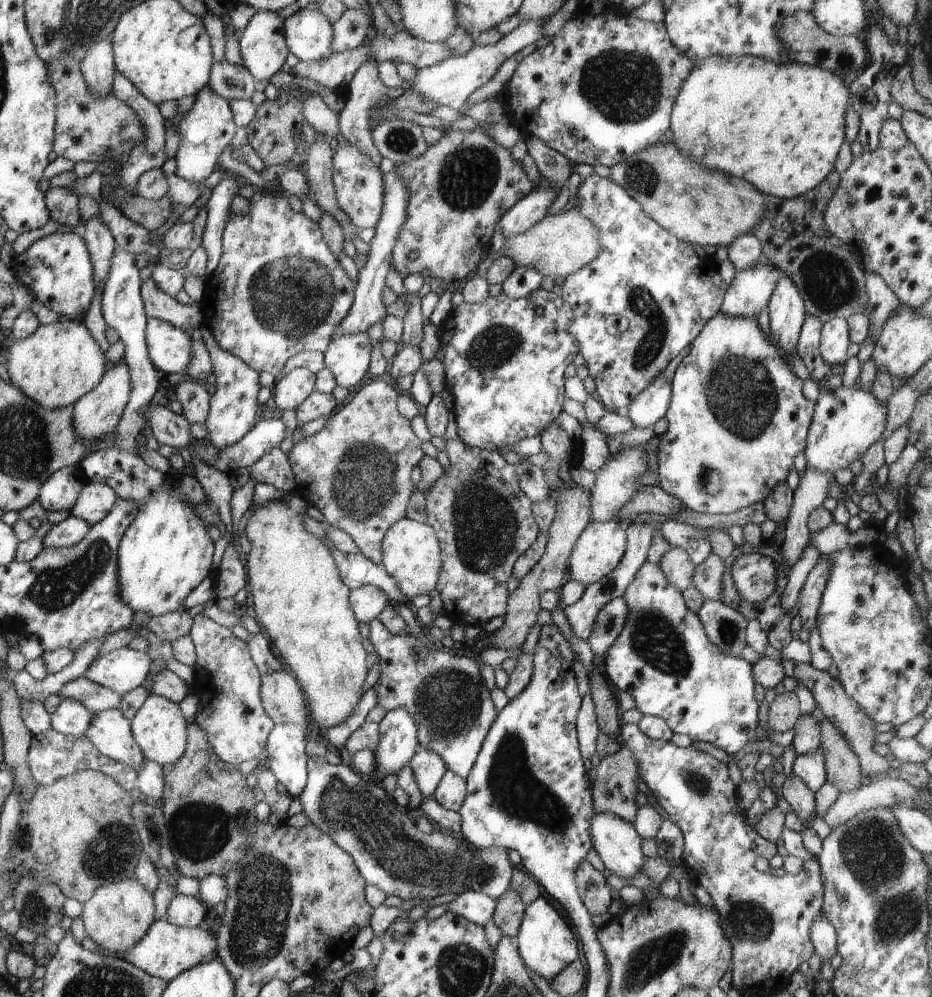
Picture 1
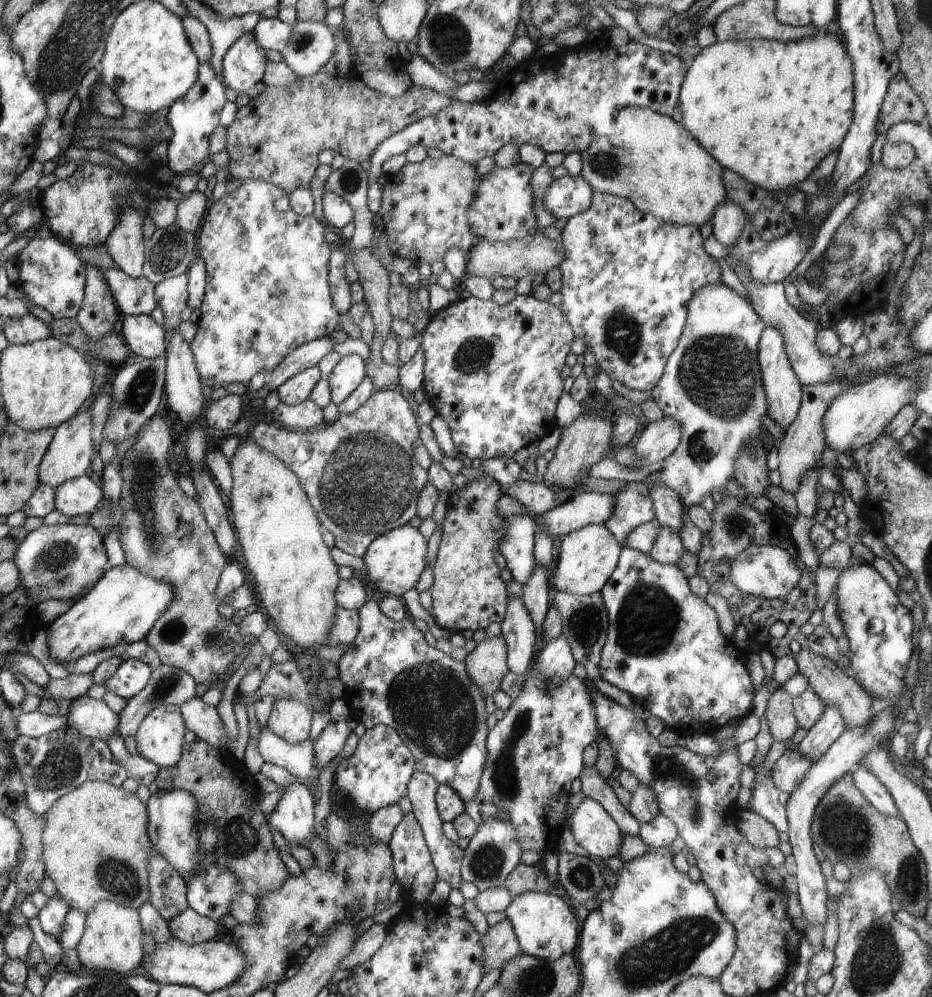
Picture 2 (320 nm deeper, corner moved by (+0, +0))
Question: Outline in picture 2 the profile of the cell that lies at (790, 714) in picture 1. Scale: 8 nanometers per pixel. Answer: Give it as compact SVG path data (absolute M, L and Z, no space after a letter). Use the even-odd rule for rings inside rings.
M782 686L770 695L764 708L766 722L775 741L790 741L799 724L794 716L793 697Z

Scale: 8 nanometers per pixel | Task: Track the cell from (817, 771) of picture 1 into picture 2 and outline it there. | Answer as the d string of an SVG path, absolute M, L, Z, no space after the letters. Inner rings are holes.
M826 703L821 717L807 730L796 748L816 762L847 729L847 722L837 706Z

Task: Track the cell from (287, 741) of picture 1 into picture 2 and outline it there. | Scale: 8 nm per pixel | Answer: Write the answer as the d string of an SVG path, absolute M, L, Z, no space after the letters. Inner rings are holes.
M300 780L283 788L282 798L271 813L265 814L269 826L278 832L289 844L307 846L315 835L314 803L315 798L310 788Z

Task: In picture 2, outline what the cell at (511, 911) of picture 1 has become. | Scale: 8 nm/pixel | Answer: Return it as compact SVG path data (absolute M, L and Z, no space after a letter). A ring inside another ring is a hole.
M507 918L489 926L481 940L484 964L482 968L485 974L494 969L502 970L521 952L516 933Z

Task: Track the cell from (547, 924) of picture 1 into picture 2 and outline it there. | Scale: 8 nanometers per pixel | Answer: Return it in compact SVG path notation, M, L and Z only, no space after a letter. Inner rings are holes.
M534 891L525 892L514 897L505 913L516 933L522 953L545 961L576 953L581 929L580 919L577 917L576 911L557 895Z

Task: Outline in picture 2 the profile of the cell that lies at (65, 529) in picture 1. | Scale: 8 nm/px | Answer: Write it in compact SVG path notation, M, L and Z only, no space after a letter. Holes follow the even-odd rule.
M70 522L63 525L42 525L24 537L15 548L12 560L20 571L21 588L27 592L36 607L40 602L50 598L54 600L82 598L108 570L108 553L104 552L104 547L104 537L92 525L75 525Z

